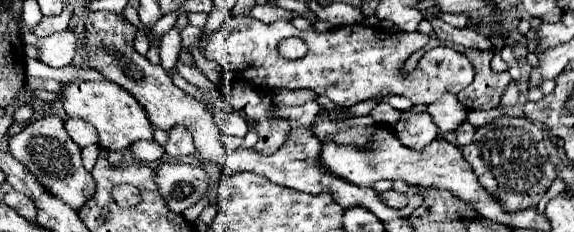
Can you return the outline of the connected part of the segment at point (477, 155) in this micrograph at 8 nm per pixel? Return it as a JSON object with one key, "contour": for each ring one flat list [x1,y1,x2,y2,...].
{"contour":[[502,116,476,128,474,140,462,148,462,154,474,168,480,184,498,198,508,212,536,206,556,180,554,164,546,154,542,128,526,118]]}

